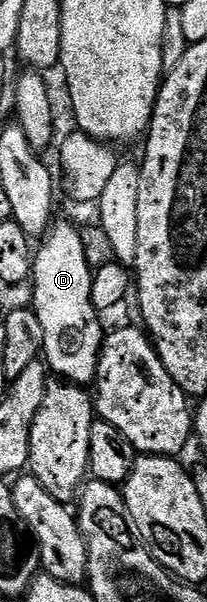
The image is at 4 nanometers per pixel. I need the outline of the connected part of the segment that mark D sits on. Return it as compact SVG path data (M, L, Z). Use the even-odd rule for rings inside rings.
M55 222L41 240L42 248L34 255L34 303L32 310L44 325L41 354L55 376L67 383L90 385L98 378L98 354L102 351L103 316L92 305L94 271L84 257L81 230L70 223Z

